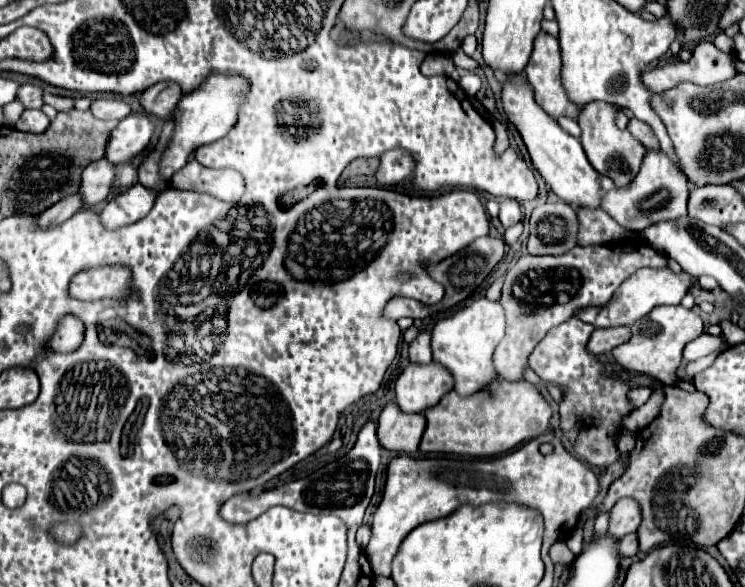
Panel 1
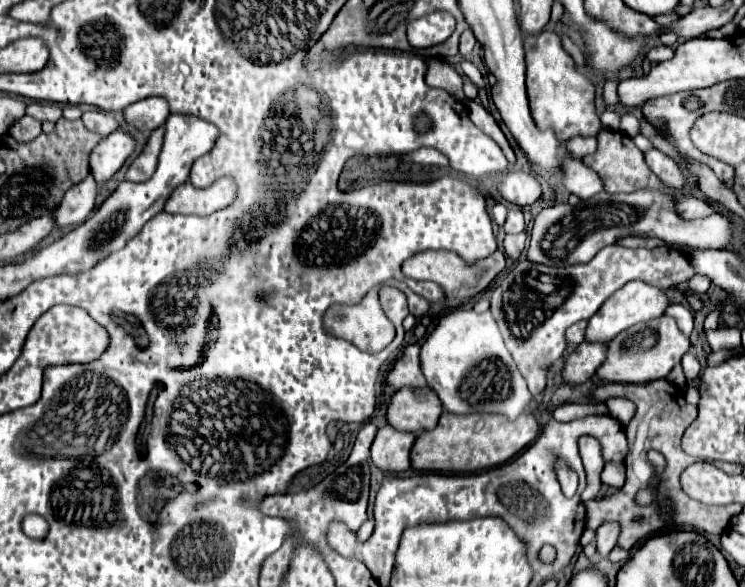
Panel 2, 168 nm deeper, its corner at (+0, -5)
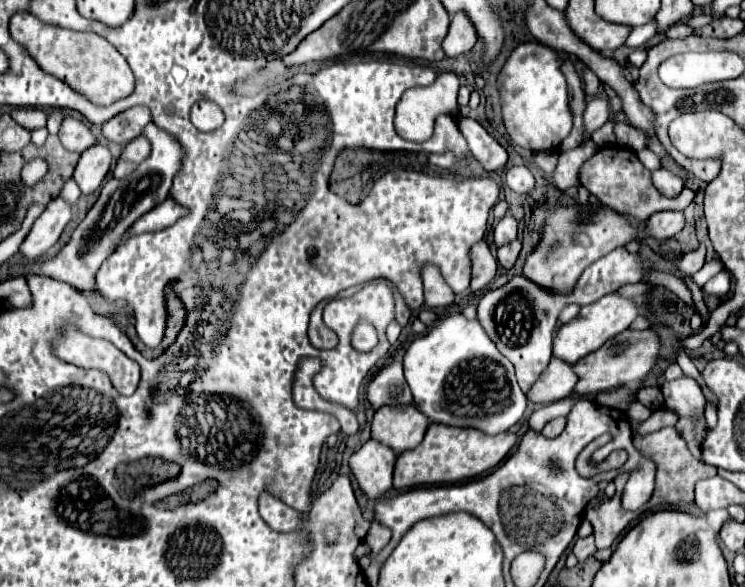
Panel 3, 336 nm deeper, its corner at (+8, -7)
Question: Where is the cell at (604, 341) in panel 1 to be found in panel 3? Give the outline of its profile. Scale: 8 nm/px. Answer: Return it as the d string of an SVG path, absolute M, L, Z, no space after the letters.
M554 357L552 363L540 375L540 379L534 383L534 387L530 389L528 399L532 403L548 405L572 395L576 383L578 375L572 371L572 365L560 357Z

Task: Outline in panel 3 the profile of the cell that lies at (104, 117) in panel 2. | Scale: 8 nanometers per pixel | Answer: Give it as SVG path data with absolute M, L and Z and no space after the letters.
M66 117L62 121L58 137L68 151L78 151L78 153L86 151L96 143L96 137L92 135L92 131L80 119L74 119L74 117Z

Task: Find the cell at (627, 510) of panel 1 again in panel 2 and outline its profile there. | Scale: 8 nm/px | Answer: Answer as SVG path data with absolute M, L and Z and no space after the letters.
M604 523L596 529L596 551L600 557L608 557L610 549L616 545L618 527L614 523Z

